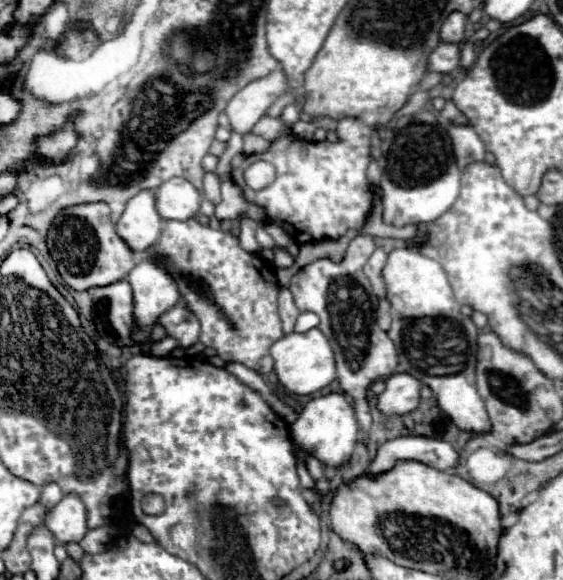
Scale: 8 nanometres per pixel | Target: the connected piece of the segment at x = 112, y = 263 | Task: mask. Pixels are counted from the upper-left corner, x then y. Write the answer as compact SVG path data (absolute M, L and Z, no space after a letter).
M101 201L63 209L47 231L47 249L57 263L61 279L75 291L87 291L121 281L139 261L137 255L115 233L109 205Z

